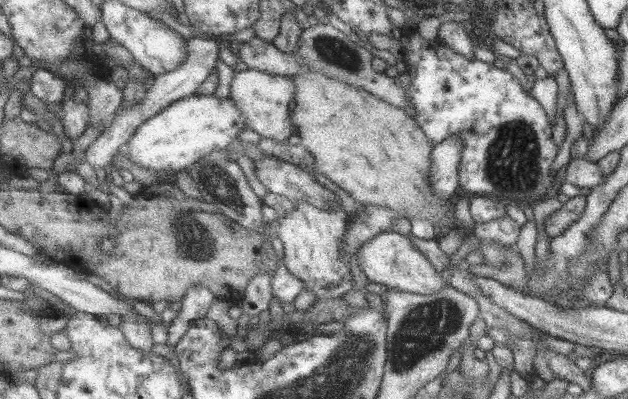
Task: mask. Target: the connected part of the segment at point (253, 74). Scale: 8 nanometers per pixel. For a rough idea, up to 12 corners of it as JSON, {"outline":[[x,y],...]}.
{"outline":[[238,66],[229,97],[248,126],[287,141],[297,84]]}

